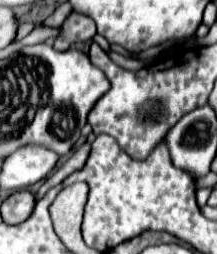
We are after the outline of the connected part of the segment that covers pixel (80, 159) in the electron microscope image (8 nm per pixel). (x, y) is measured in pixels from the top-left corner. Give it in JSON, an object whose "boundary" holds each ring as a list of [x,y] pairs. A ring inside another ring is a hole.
{"boundary":[[[82,144],[52,176],[48,176],[46,180],[44,180],[44,184],[40,186],[40,190],[38,190],[38,194],[36,194],[36,198],[40,200],[52,186],[56,186],[56,184],[60,184],[64,178],[68,178],[72,172],[76,172],[76,170],[80,170],[84,164],[86,164],[86,158],[88,158],[88,154],[90,154],[90,146],[88,144]]]}

